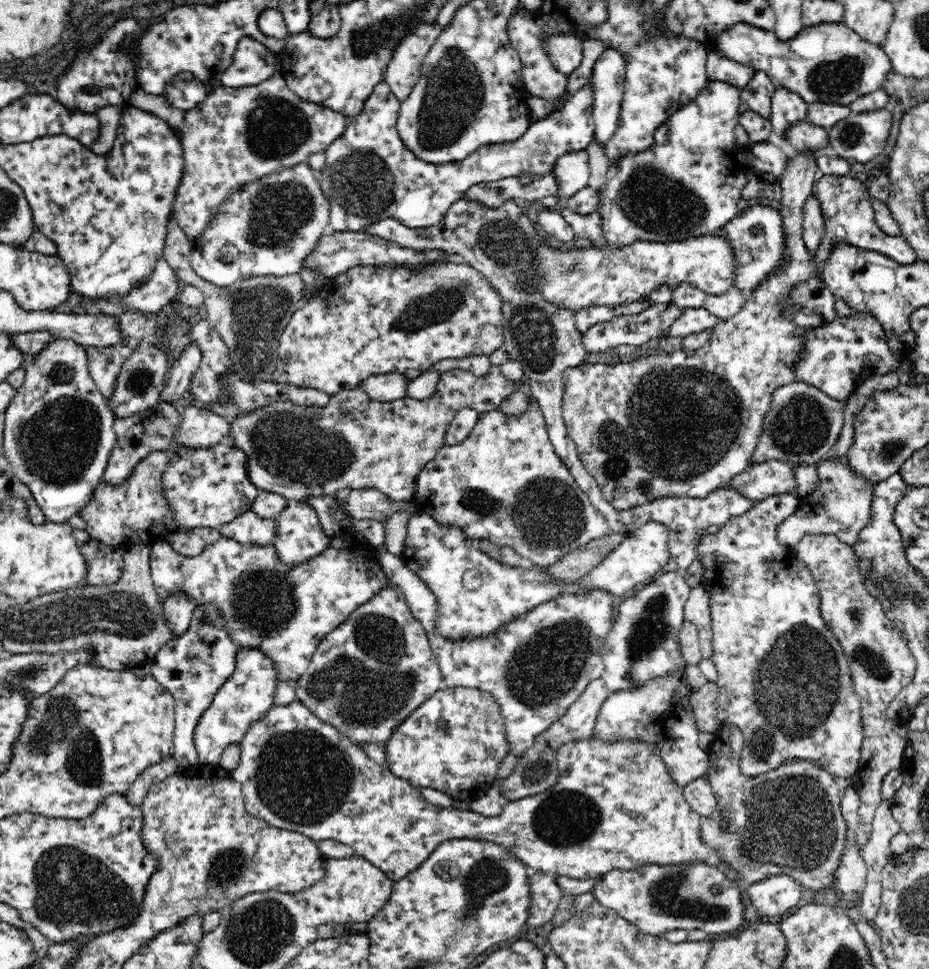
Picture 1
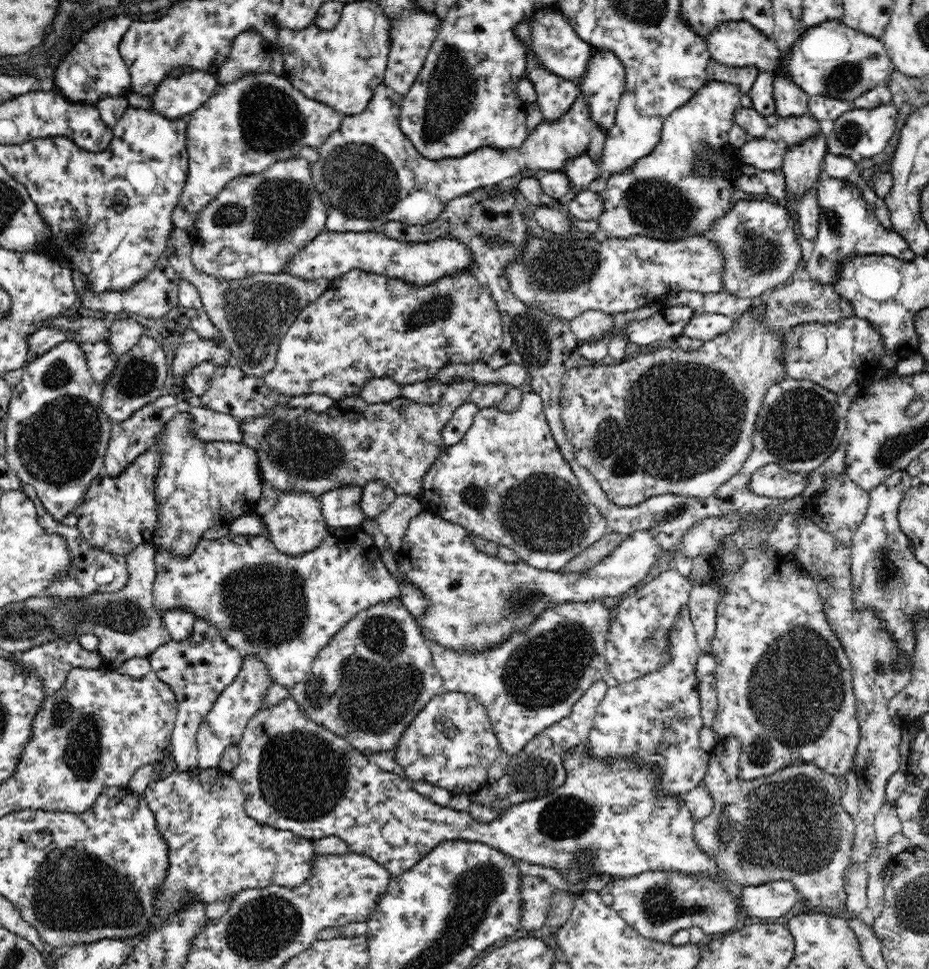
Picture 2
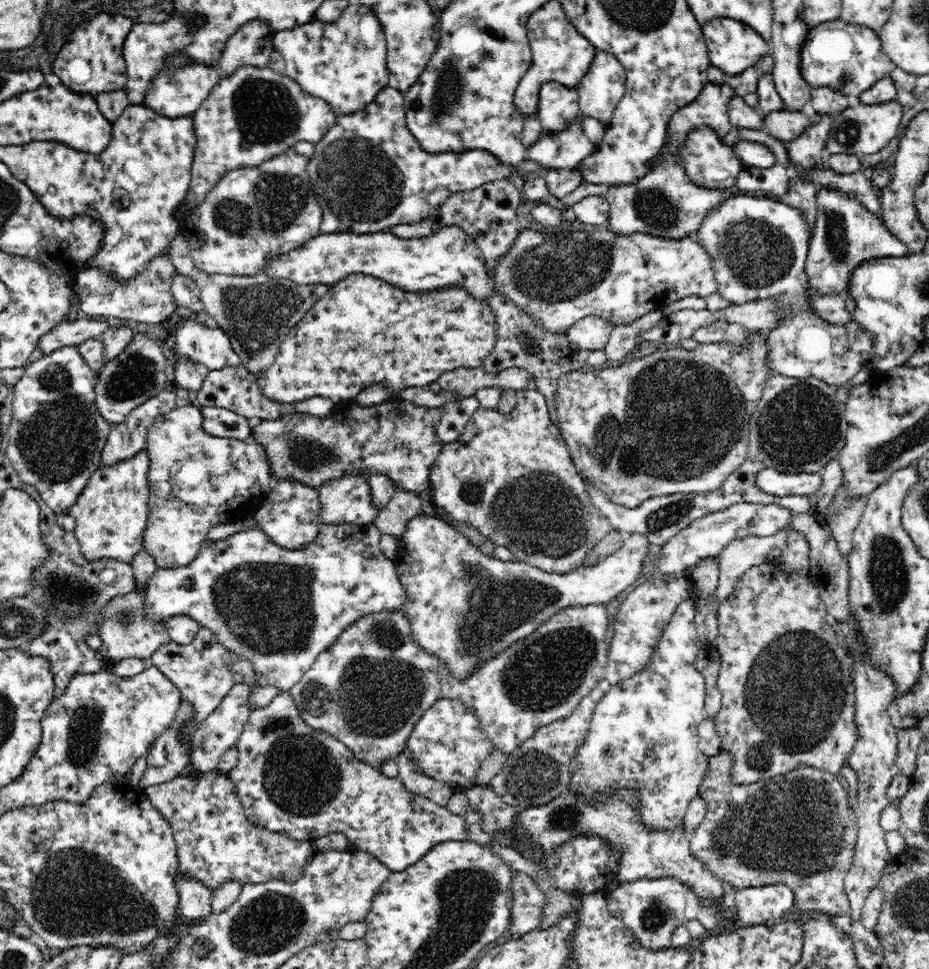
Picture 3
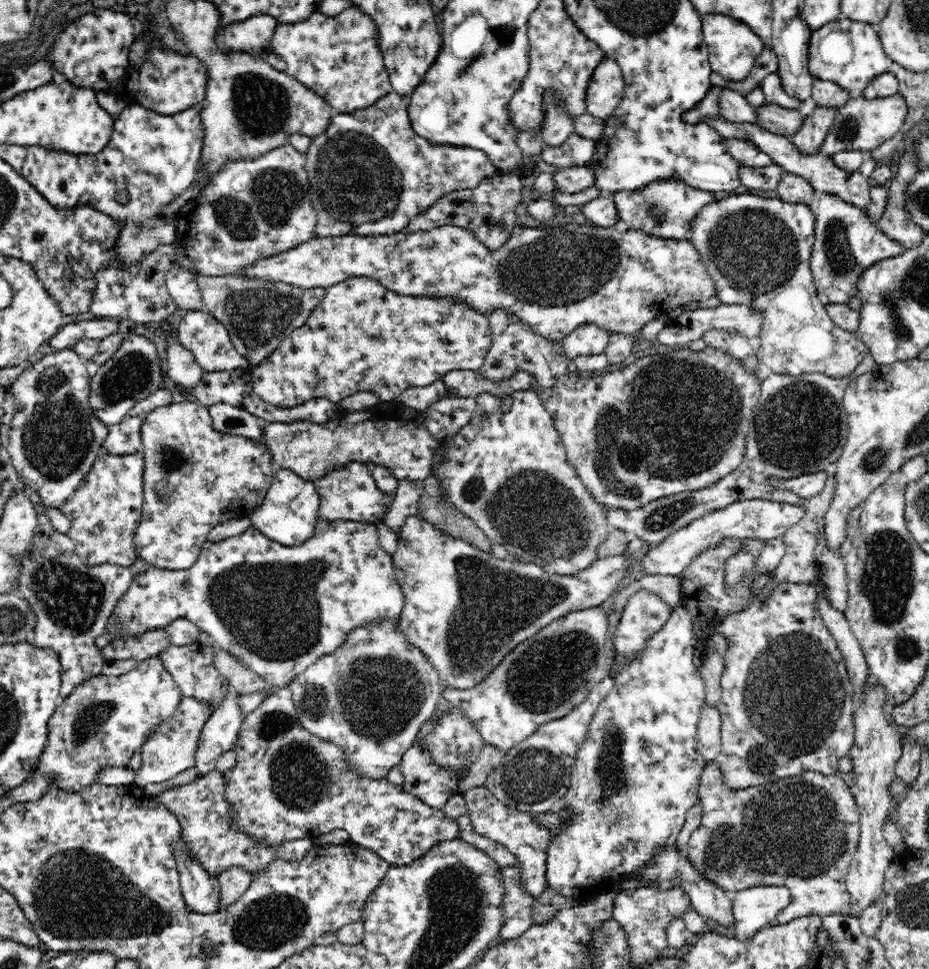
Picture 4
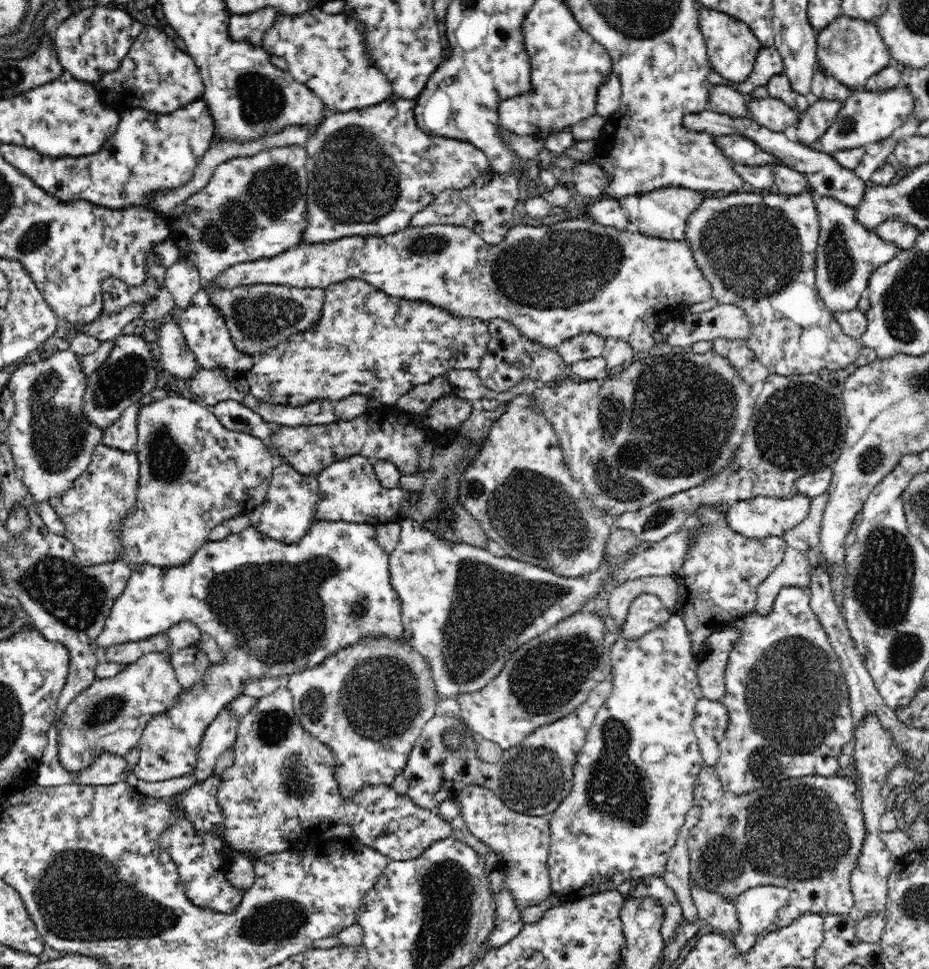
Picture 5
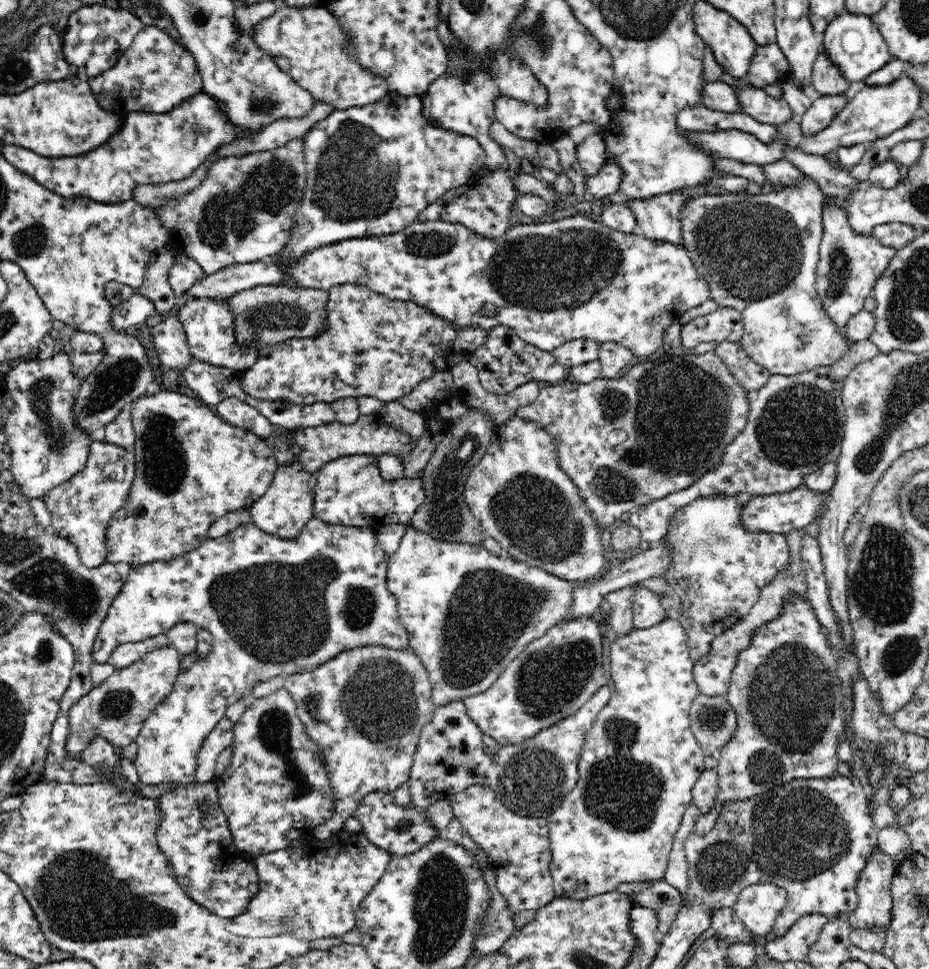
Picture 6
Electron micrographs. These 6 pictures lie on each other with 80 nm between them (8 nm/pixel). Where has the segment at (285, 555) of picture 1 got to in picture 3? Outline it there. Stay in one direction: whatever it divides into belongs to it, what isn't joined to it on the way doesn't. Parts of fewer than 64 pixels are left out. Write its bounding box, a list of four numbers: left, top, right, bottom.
[252,478,323,550]

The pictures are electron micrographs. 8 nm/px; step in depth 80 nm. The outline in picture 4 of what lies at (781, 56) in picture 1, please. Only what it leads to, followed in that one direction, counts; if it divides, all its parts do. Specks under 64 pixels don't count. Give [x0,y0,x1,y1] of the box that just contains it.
[701,14,898,94]

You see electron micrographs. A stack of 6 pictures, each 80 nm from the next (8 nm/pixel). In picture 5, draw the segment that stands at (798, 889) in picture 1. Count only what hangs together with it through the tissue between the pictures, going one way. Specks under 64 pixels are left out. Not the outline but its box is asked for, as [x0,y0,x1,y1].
[732,886,790,952]

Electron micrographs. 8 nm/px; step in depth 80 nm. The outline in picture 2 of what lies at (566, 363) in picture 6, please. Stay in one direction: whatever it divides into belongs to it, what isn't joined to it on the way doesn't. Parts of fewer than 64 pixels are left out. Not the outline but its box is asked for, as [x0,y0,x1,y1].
[569,310,615,342]

